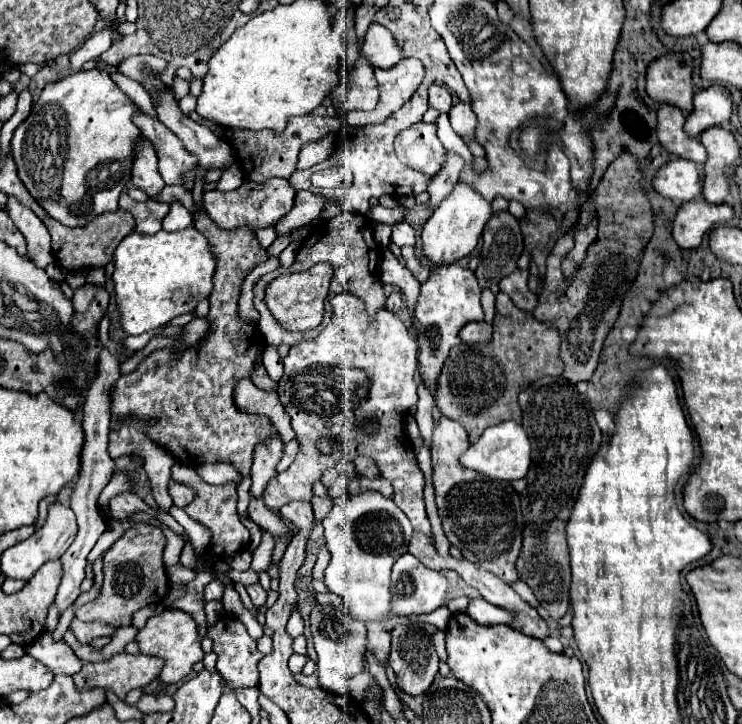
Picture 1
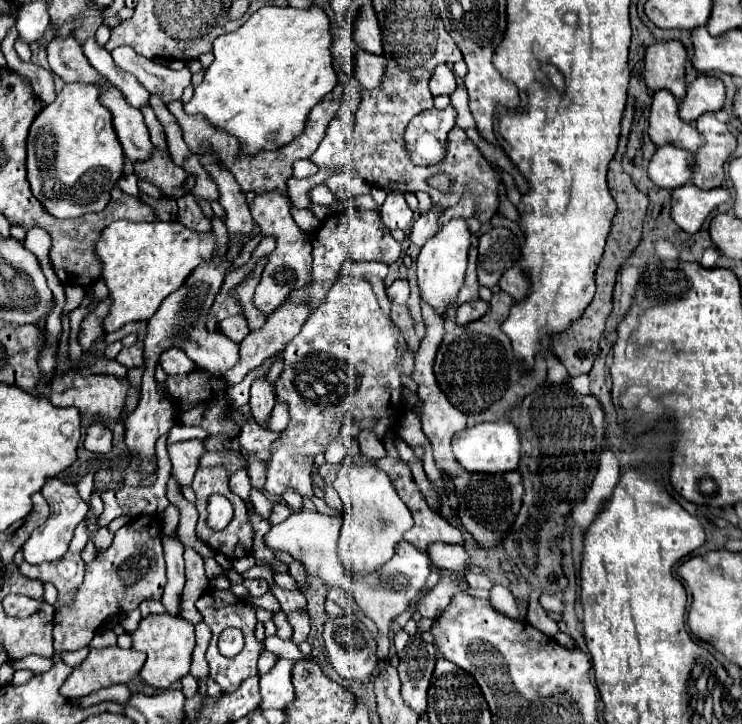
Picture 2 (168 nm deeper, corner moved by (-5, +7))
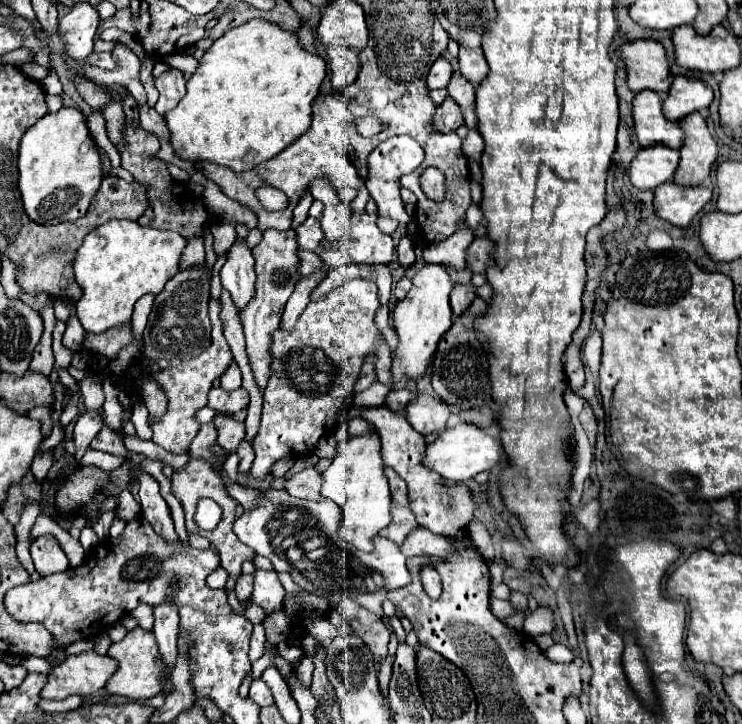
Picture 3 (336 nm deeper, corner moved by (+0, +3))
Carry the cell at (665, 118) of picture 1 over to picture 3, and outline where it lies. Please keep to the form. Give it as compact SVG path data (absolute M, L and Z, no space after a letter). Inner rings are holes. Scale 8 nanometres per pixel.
M655 91L637 93L633 99L635 133L641 147L667 145L673 149L683 147L683 129L679 123L669 121L661 111L663 99Z

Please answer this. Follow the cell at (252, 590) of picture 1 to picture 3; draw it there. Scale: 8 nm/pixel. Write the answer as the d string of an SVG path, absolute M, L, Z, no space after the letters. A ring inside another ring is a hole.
M241 575L237 585L235 585L235 593L237 593L237 599L249 599L251 593L253 593L253 575Z

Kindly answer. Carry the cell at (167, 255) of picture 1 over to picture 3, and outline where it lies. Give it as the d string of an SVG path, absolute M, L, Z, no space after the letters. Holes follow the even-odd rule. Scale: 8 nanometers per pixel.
M113 219L91 231L79 247L73 269L83 297L75 303L77 317L87 333L103 333L131 321L135 303L151 293L159 295L163 285L181 269L185 241L179 233L157 231L135 221Z

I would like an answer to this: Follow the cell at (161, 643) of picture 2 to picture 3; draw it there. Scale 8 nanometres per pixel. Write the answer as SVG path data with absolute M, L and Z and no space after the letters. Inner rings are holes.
M141 627L131 629L123 641L111 645L109 655L119 661L119 671L105 687L109 693L125 695L131 699L151 699L159 695L159 685L163 685L163 673L167 673L167 669L163 669L163 661L159 661L159 645L155 645L155 635L151 631Z

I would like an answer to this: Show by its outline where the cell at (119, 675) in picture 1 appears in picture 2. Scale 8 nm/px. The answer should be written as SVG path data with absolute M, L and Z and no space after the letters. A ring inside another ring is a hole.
M104 647L104 649L92 649L90 655L80 663L80 667L74 667L70 677L60 687L60 695L66 699L76 699L90 695L98 689L116 685L116 683L128 683L134 675L140 673L140 667L144 665L146 657L140 651L134 649L120 649L120 647Z

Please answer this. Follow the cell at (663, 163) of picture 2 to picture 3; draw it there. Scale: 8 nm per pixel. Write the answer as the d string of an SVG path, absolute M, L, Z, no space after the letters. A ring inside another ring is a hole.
M653 145L641 149L631 163L631 183L637 189L649 189L673 181L675 167L679 165L679 151L667 145Z

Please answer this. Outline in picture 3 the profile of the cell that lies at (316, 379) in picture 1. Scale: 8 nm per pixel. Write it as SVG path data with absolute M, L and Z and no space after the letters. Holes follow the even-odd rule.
M353 279L345 281L341 287L331 291L323 301L309 303L291 333L283 333L281 329L275 331L271 345L271 355L273 355L271 377L263 395L261 427L253 441L255 461L251 467L251 475L257 481L265 481L271 475L271 467L279 459L303 457L313 453L317 441L329 431L329 427L335 425L335 419L339 417L339 405L343 403L347 393L345 387L353 387L365 357L377 353L383 341L383 335L373 321L377 307L379 307L377 285L367 279Z

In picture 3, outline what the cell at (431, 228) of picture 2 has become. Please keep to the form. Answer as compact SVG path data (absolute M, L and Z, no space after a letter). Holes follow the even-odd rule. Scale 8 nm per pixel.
M405 235L399 245L397 245L397 261L403 269L409 269L413 263L415 263L415 243L409 235Z

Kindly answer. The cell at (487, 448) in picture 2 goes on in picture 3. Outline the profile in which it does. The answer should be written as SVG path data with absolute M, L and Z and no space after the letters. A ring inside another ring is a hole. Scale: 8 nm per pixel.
M459 423L439 433L437 441L425 449L425 463L449 481L467 481L481 471L491 471L503 457L503 445L499 439L487 435L481 427L471 423Z

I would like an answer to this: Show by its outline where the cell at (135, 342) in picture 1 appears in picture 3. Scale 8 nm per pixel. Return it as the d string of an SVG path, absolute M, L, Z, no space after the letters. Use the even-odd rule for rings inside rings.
M87 411L85 415L79 417L77 425L75 425L75 433L73 433L73 441L75 441L75 459L79 461L87 449L89 449L89 443L99 435L103 427L103 419L101 411Z

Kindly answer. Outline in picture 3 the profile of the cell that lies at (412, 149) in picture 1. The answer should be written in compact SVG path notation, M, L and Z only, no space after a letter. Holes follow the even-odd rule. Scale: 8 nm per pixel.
M445 99L443 105L437 107L433 119L431 119L431 127L437 131L437 133L451 133L455 131L457 127L463 125L463 115L461 115L461 109L459 105L455 105L453 99Z

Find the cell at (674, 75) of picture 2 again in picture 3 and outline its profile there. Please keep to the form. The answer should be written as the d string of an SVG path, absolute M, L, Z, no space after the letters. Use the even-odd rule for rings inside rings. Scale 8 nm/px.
M633 41L619 47L619 55L627 65L629 89L639 93L651 89L667 93L673 81L667 51L659 41Z

